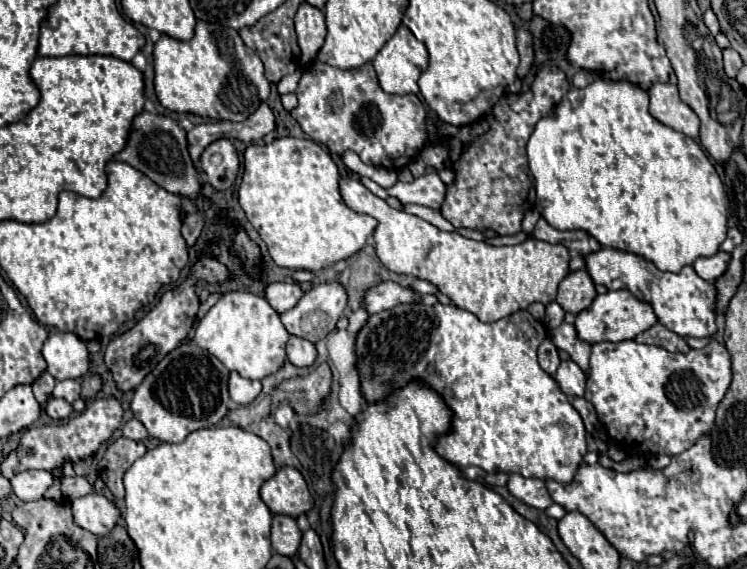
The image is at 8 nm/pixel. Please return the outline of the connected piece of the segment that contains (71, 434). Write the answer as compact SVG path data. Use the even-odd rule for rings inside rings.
M111 397L111 399L95 399L87 403L87 409L79 413L77 417L71 417L65 425L45 425L45 427L27 429L19 439L19 447L11 451L1 463L1 475L5 479L11 479L15 473L25 471L25 469L53 471L61 467L65 459L75 461L75 459L93 455L101 443L111 439L115 429L121 425L121 419L123 419L123 409L119 401Z

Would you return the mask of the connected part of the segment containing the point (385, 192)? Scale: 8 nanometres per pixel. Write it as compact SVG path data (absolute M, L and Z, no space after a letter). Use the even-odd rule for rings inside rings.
M427 167L427 173L411 183L397 181L393 187L387 187L387 189L367 177L361 177L361 183L377 197L381 197L381 199L397 197L403 205L419 203L419 205L425 205L431 209L439 209L441 201L445 197L445 183L439 179L439 175L433 167Z

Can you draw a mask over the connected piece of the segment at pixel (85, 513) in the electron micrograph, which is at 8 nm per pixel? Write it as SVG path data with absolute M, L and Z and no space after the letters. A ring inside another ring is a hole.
M99 493L73 499L73 519L79 527L91 531L97 537L107 537L121 519L119 507Z

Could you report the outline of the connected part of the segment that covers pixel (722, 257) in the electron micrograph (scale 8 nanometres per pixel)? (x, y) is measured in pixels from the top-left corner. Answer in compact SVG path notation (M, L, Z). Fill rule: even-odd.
M719 251L711 257L699 257L699 259L695 259L693 269L697 271L697 275L701 279L713 283L717 277L721 277L721 273L725 273L729 257L731 257L731 253L725 253L725 251Z

